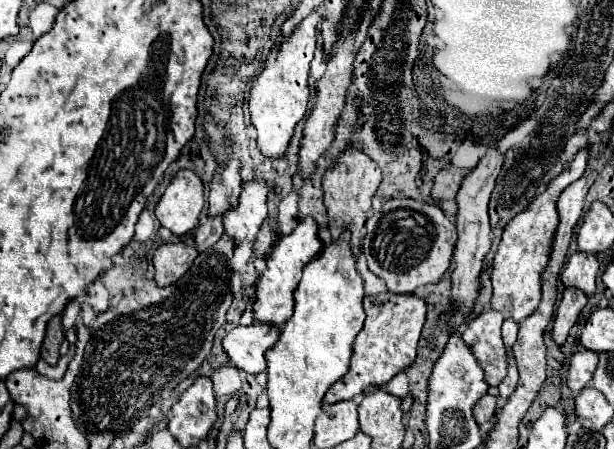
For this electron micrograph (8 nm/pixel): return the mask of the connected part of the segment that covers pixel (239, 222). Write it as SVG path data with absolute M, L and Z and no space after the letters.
M262 179L244 181L238 205L222 215L224 229L236 243L242 239L254 241L262 221L266 219L266 195L268 187Z

